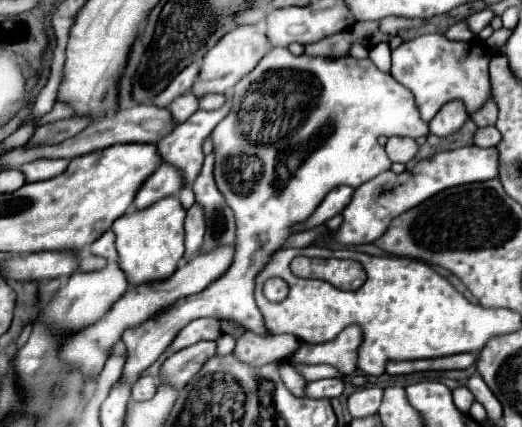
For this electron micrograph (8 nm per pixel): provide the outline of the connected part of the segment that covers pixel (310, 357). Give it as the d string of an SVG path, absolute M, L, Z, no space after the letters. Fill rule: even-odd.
M349 327L345 335L326 343L301 343L301 347L288 356L287 362L293 366L297 363L318 364L330 363L344 376L357 369L357 347L361 341L361 329Z

